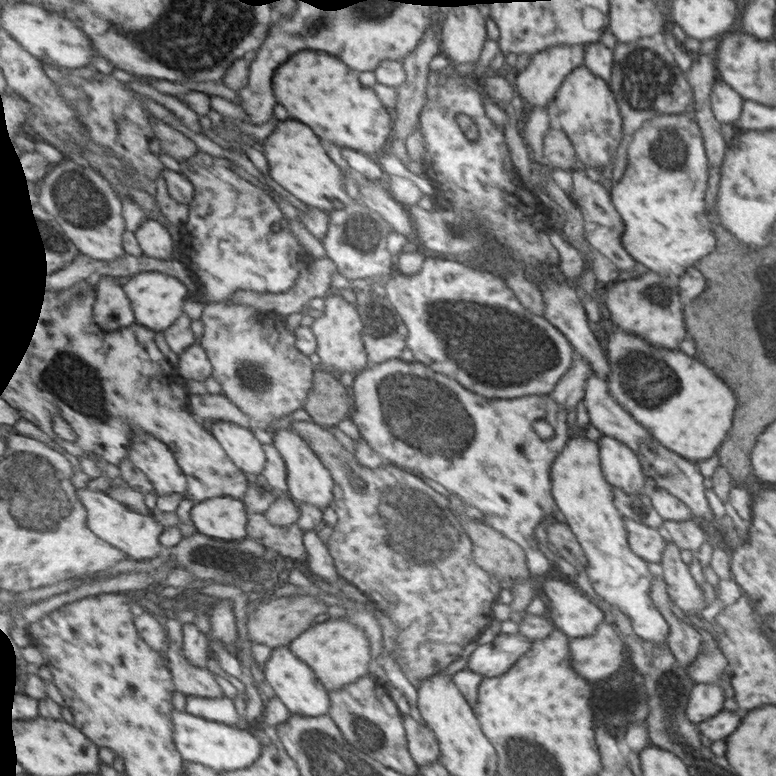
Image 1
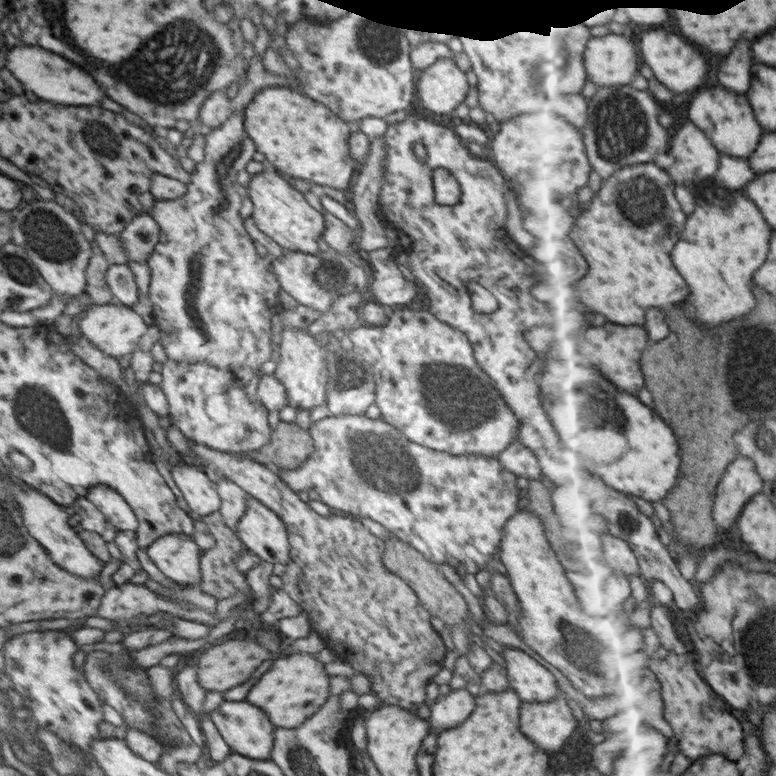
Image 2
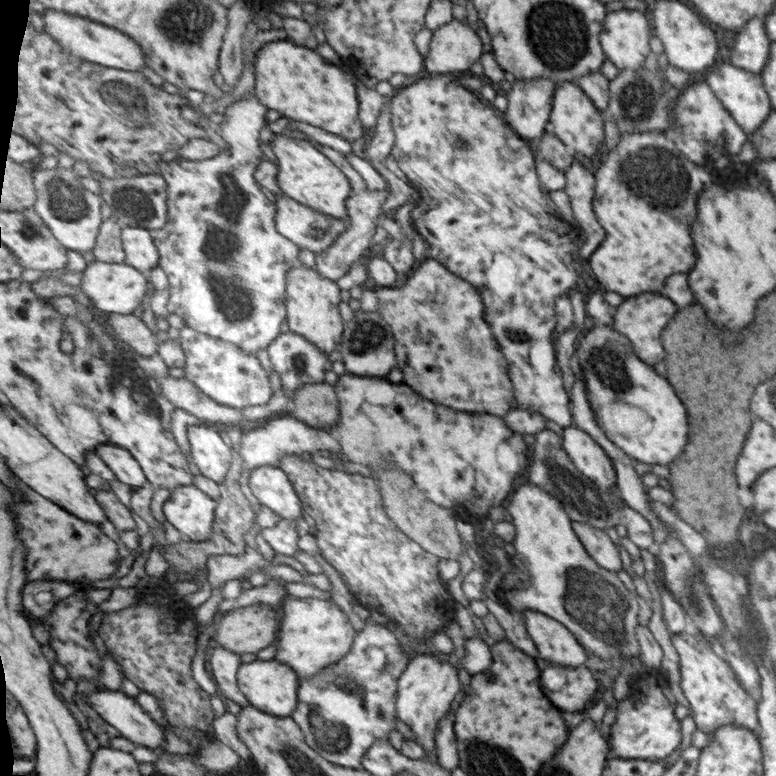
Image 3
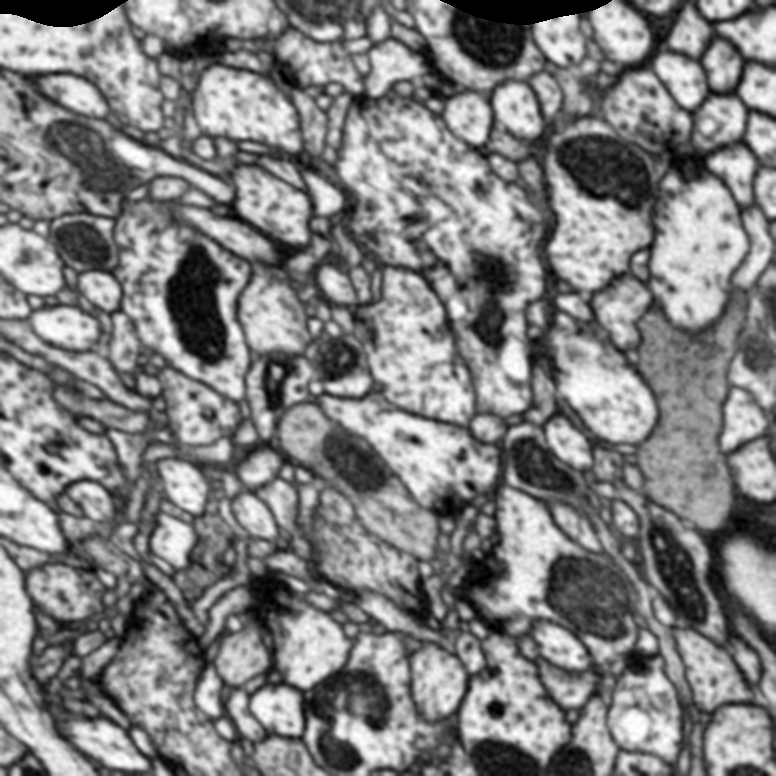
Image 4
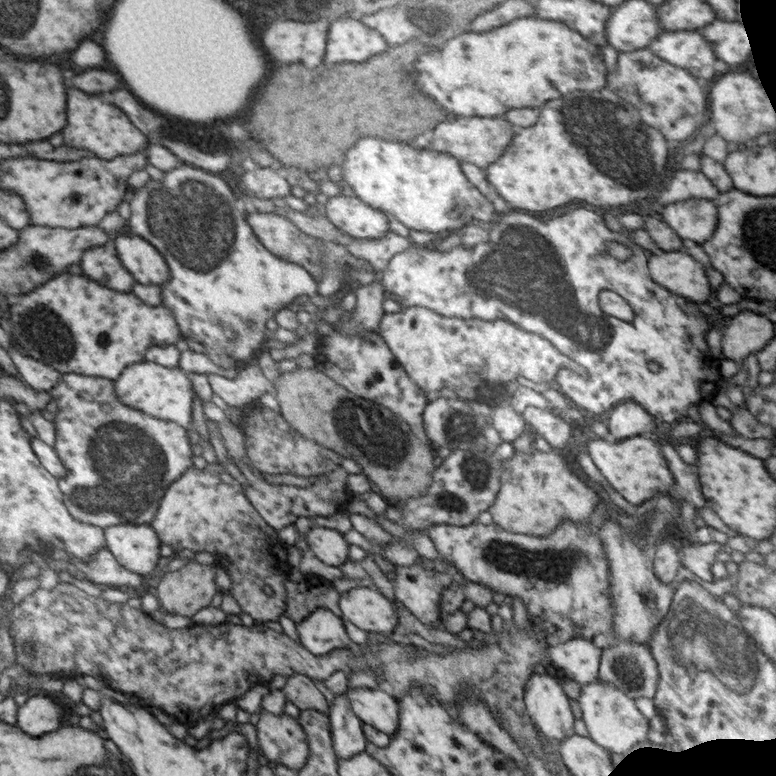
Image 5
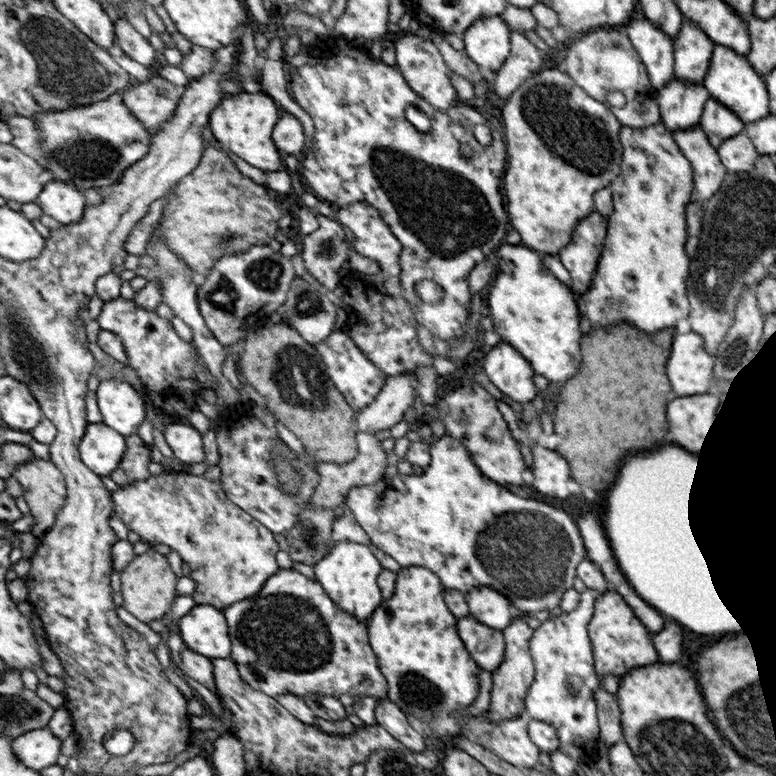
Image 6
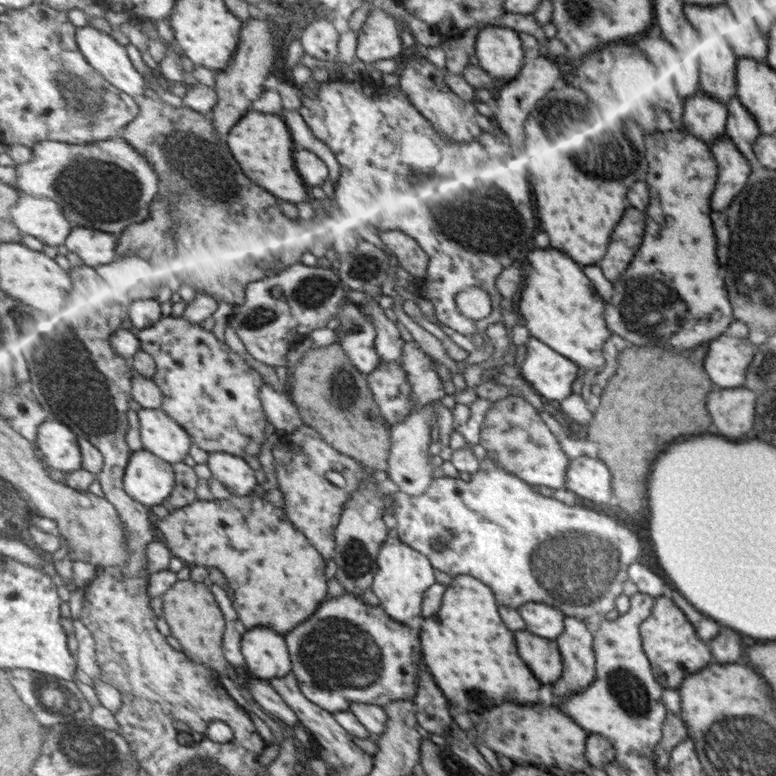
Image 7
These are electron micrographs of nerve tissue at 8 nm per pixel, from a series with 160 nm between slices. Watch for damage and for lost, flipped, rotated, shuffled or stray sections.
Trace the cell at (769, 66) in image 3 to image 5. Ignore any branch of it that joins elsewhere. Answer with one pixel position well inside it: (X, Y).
(685, 10)

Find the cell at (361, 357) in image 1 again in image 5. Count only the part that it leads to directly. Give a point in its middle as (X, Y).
(536, 490)

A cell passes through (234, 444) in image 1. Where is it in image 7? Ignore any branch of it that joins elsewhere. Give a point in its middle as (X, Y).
(162, 436)

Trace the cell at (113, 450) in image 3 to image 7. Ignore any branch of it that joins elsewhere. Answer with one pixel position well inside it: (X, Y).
(62, 448)

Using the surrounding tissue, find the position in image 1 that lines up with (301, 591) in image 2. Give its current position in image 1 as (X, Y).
(342, 543)

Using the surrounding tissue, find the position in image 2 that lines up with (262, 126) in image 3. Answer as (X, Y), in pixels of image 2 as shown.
(243, 166)

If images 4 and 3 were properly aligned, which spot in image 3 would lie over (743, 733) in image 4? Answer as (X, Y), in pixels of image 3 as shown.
(729, 755)

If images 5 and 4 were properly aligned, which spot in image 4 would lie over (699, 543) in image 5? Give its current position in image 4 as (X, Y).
(190, 151)

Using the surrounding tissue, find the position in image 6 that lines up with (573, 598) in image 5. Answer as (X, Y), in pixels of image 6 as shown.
(122, 197)

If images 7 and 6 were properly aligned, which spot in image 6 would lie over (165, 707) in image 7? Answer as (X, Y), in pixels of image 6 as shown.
(102, 678)

